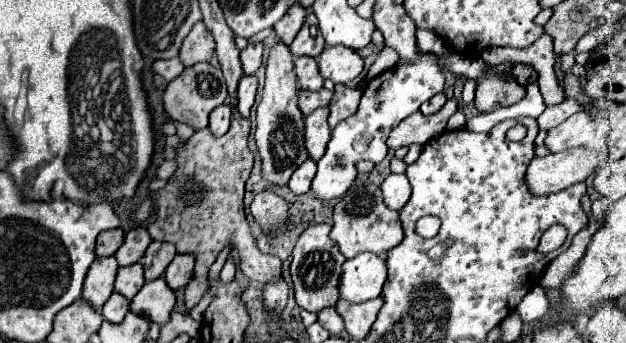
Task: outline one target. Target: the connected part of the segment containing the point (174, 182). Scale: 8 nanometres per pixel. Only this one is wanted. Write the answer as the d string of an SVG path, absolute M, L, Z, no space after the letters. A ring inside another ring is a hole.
M236 115L226 135L214 137L210 129L194 131L194 135L176 147L176 165L178 169L168 179L166 187L152 191L150 199L154 203L154 219L146 225L152 231L154 241L170 241L176 245L178 253L192 253L196 257L194 279L186 287L186 307L188 311L200 301L206 293L206 273L216 261L224 247L238 251L240 269L250 281L274 279L280 275L282 261L278 257L266 257L252 233L248 219L244 215L244 185L252 169L252 153L248 149L250 121Z

